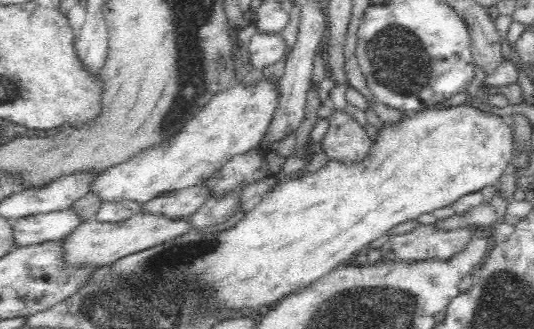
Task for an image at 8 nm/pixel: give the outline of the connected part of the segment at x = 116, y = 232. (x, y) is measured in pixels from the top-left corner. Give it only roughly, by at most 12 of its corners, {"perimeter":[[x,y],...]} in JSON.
{"perimeter":[[192,216],[83,221],[67,263],[101,267],[184,236]]}

